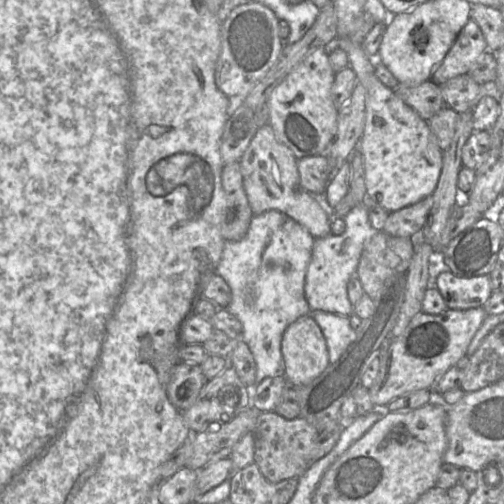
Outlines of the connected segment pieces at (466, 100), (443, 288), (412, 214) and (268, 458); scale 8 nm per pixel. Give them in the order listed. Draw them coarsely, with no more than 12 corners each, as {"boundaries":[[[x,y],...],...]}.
{"boundaries":[[[467,74],[437,85],[457,113],[473,110],[485,95],[499,101],[495,82],[479,84]],[[437,264],[436,288],[447,308],[482,307],[489,275],[459,277]],[[433,197],[389,213],[382,231],[416,237]],[[262,411],[254,464],[272,483],[299,478],[319,431]]]}

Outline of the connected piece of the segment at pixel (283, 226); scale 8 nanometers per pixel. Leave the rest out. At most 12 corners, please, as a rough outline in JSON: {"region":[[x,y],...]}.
{"region":[[278,210],[253,215],[216,269],[243,325],[256,385],[284,374],[285,329],[310,314],[315,238]]}

